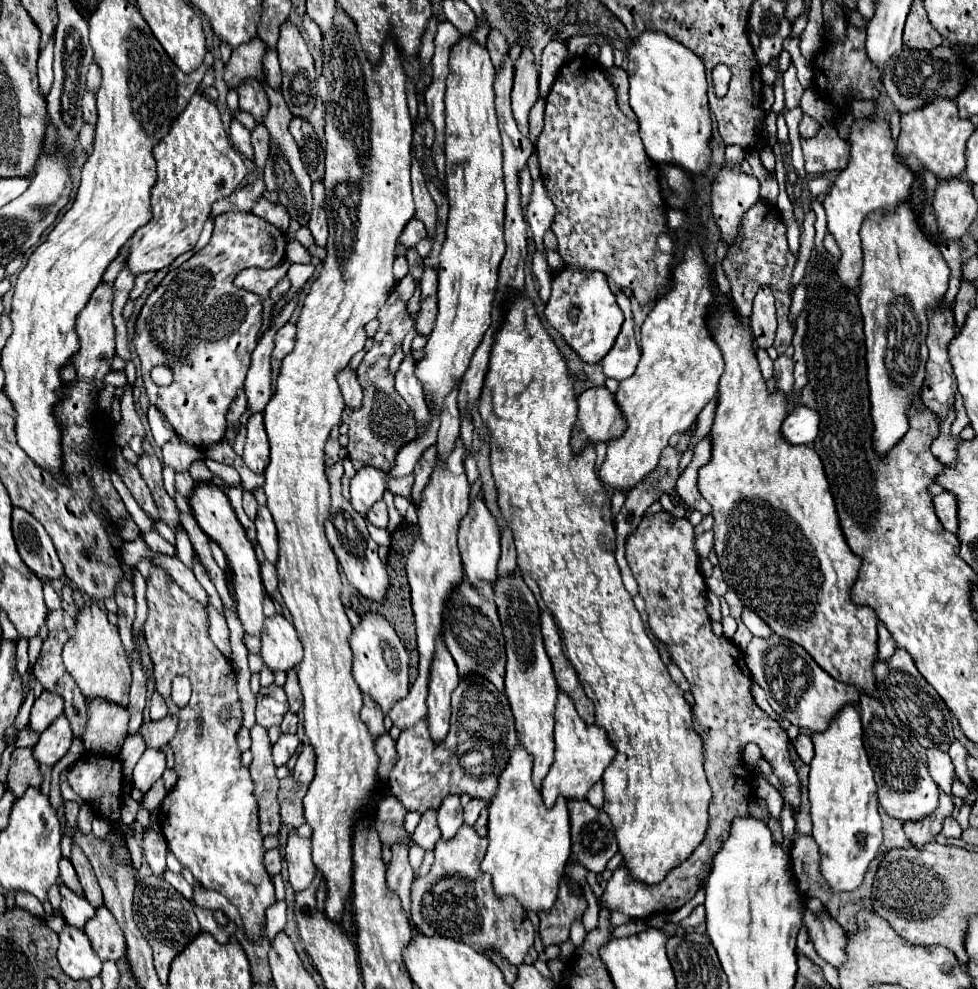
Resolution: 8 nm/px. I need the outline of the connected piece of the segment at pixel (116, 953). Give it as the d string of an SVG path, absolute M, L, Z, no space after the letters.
M106 905L96 909L96 915L86 923L84 931L88 933L92 947L102 961L118 961L120 957L126 955L124 931L120 929L118 921L114 919Z

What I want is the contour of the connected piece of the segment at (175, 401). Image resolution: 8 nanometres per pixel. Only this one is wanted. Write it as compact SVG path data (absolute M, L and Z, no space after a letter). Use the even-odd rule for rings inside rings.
M228 211L214 219L214 233L210 243L194 253L178 269L168 271L162 283L148 295L138 319L134 347L142 361L142 379L150 403L168 419L176 435L188 443L198 443L202 447L216 445L224 439L226 413L230 403L236 399L238 389L244 385L250 355L256 347L256 337L262 329L262 299L256 293L248 293L234 285L234 277L246 267L270 269L284 261L286 255L286 235L282 229L266 223L262 217L244 211ZM156 365L172 369L174 381L168 387L158 387L150 379L150 371Z

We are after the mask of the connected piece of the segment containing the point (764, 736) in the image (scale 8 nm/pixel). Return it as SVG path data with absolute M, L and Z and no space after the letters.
M660 511L654 515L644 515L642 521L638 523L638 527L628 535L626 539L626 559L630 563L630 569L638 581L640 587L640 595L646 601L646 613L648 613L648 623L654 631L654 635L658 639L662 639L672 653L672 659L678 663L678 667L682 669L682 673L686 675L686 679L692 685L692 695L694 695L694 719L700 725L700 735L704 741L704 753L706 753L706 775L708 781L712 781L712 813L710 813L710 825L706 831L704 841L694 849L694 853L678 867L674 867L672 871L668 871L668 875L658 883L658 885L648 885L648 883L640 883L636 881L630 873L628 867L620 865L614 875L608 879L606 887L604 887L604 895L602 895L602 905L608 907L610 911L622 911L626 915L630 915L632 919L644 919L650 917L652 913L672 913L678 911L686 901L690 901L696 895L696 889L700 885L700 881L710 873L712 869L712 859L714 855L722 849L724 841L728 839L730 827L734 817L746 817L748 815L748 803L752 799L752 777L748 767L744 765L742 759L742 749L748 743L756 743L762 749L762 757L770 763L774 775L780 779L782 783L782 801L784 805L788 805L792 811L800 809L800 779L796 775L796 767L790 761L790 739L786 735L786 731L778 725L776 719L772 719L766 711L762 711L756 703L754 703L754 695L752 695L752 675L746 667L744 661L744 653L740 651L740 647L736 647L730 639L726 637L716 637L712 631L712 623L710 617L706 613L706 583L702 573L698 571L698 563L700 557L696 553L694 547L694 527L690 525L690 521L686 517L674 517L668 511Z

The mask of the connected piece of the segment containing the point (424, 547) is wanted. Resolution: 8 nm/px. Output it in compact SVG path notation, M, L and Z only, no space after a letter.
M456 443L452 455L438 465L422 493L422 503L418 509L418 527L420 535L414 541L414 549L406 559L408 583L412 589L412 609L416 617L416 635L418 635L418 653L420 653L420 675L410 687L406 699L398 701L388 713L398 729L414 727L420 719L426 719L426 697L428 697L428 679L430 679L430 663L436 651L436 639L442 637L444 631L444 609L454 591L454 587L462 581L462 563L456 547L460 519L468 511L468 479L464 471L464 445Z

